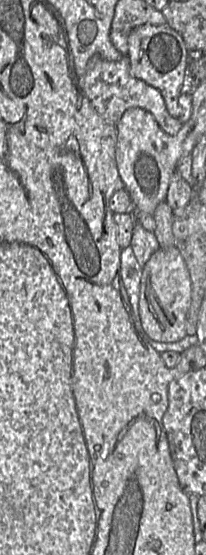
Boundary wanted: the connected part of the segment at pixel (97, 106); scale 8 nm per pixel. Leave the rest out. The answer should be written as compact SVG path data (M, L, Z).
M127 55L115 61L94 56L83 77L79 78L79 85L96 112L113 126L116 126L127 109L139 107L152 113L167 134L176 135L181 129L182 123L170 115L161 92L130 73L130 59Z

